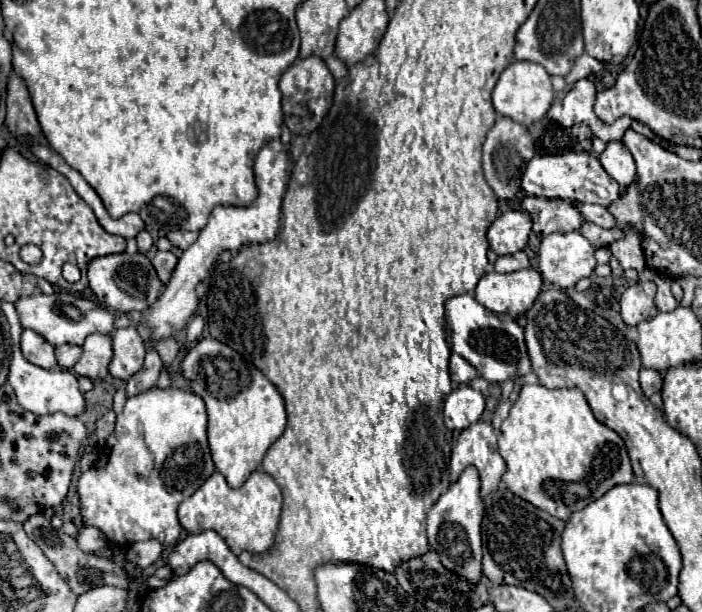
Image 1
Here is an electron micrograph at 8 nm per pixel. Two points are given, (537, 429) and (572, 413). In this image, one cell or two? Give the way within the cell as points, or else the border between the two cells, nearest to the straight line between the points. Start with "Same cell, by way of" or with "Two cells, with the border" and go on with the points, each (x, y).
Same cell, by way of (556, 421)

